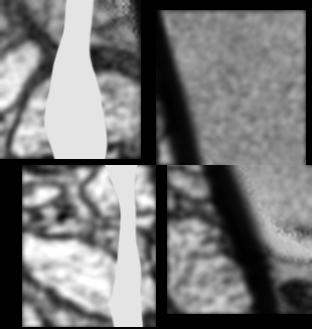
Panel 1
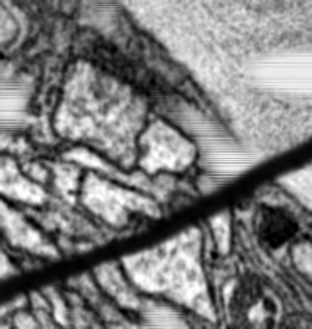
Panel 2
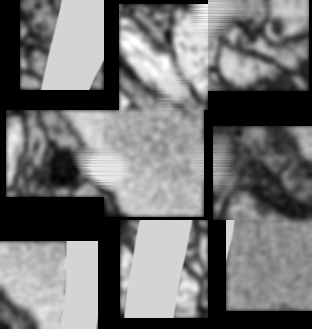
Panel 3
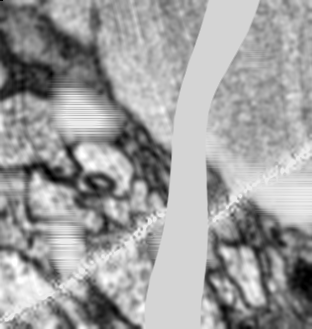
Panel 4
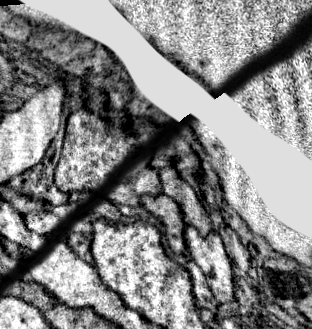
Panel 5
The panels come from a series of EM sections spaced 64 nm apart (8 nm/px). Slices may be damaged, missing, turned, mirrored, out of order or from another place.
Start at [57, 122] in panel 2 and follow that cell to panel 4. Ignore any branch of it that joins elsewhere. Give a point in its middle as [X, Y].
[26, 127]

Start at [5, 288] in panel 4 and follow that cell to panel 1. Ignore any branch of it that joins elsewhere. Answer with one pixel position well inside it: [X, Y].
[87, 277]

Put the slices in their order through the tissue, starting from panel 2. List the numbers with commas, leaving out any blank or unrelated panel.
2, 3, 5, 1, 4

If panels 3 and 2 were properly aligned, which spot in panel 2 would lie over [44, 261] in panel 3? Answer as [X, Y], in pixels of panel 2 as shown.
[202, 1]

